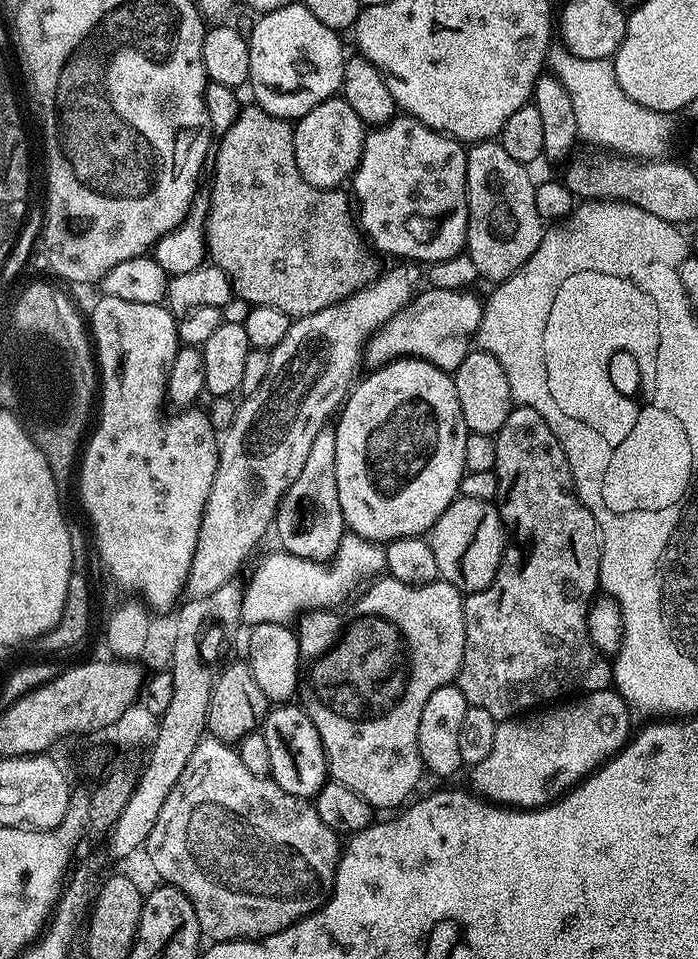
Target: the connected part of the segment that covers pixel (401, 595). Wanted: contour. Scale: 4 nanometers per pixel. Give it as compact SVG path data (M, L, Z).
M384 574L379 578L373 579L371 583L351 601L351 604L352 608L345 607L343 609L343 611L345 610L344 629L341 630L340 637L338 637L337 640L335 616L337 613L335 611L308 610L299 617L299 620L301 620L300 628L298 627L298 637L300 659L303 661L303 664L302 675L299 677L298 703L301 708L306 710L306 714L310 714L310 722L314 722L314 727L318 730L318 738L322 738L322 746L326 750L329 777L331 777L335 783L346 786L350 790L354 790L354 794L358 794L374 810L396 807L396 809L399 809L401 805L413 795L411 792L415 790L416 783L420 780L420 775L425 775L426 772L422 754L419 753L418 748L418 726L421 721L423 707L426 702L429 701L430 694L432 694L434 690L438 690L439 687L444 687L455 681L456 675L460 673L460 665L464 663L464 643L466 642L464 596L454 585L447 584L441 579L434 581L432 584L410 586L404 582L398 582L390 575Z

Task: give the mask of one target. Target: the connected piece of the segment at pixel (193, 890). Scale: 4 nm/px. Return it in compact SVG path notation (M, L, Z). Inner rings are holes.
M205 738L194 754L190 754L182 778L178 778L174 790L166 797L158 813L158 822L154 822L154 830L150 830L146 849L161 881L172 884L190 898L194 914L198 914L201 937L209 941L215 936L258 940L256 932L268 935L281 932L323 906L332 895L336 867L342 855L342 840L335 830L322 822L322 818L318 818L311 803L286 794L286 790L268 776L246 770L233 745Z

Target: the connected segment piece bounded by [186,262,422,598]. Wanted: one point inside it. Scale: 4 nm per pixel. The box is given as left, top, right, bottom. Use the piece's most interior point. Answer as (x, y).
(311, 371)

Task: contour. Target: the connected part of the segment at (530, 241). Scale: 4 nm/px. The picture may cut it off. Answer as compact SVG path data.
M481 140L467 149L468 243L466 255L476 267L477 277L491 282L510 278L538 250L546 231L535 201L537 181L525 165L514 162L495 140Z

